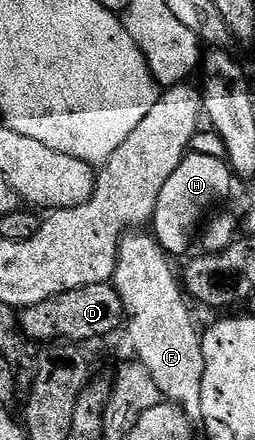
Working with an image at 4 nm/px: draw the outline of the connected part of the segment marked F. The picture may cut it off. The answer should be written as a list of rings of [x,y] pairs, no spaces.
[[[127,233],[118,245],[118,263],[112,285],[124,300],[130,342],[138,353],[135,354],[137,361],[152,372],[152,380],[156,380],[156,388],[160,388],[163,399],[179,406],[191,422],[198,424],[202,420],[200,388],[204,384],[202,334],[194,327],[191,303],[169,261],[171,259],[153,233]]]

